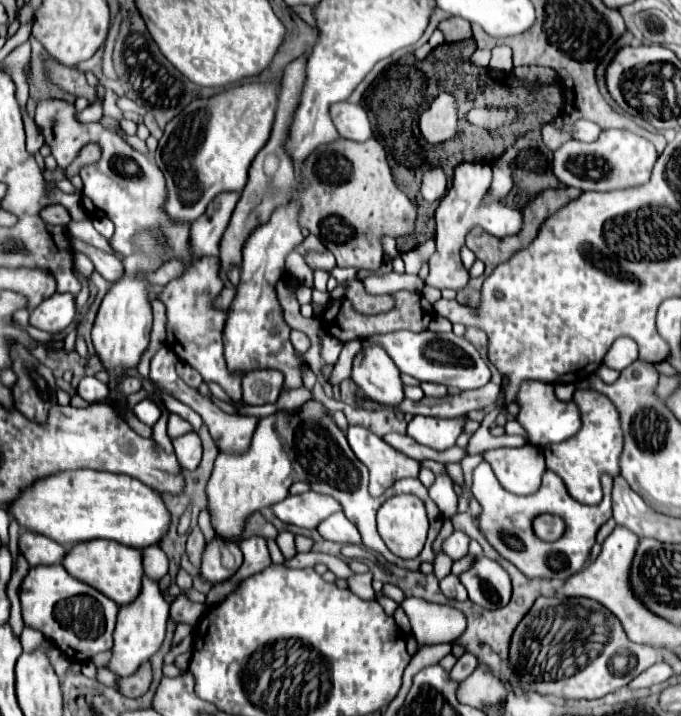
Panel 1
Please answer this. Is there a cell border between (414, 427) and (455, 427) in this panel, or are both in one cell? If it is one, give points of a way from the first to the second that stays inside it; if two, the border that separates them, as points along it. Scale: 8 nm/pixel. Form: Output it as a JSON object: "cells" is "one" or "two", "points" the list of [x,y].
{"cells":"one","points":[[447,430]]}

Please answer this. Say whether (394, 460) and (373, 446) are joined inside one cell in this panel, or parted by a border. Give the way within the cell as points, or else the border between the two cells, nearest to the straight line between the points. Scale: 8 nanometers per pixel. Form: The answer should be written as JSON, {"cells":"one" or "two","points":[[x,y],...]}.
{"cells":"one","points":[[388,452]]}

